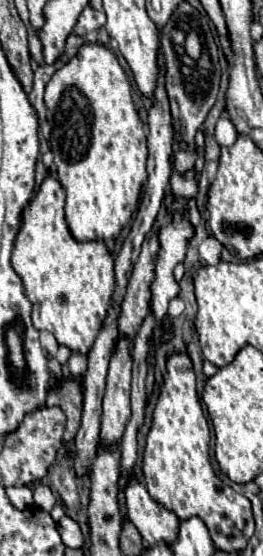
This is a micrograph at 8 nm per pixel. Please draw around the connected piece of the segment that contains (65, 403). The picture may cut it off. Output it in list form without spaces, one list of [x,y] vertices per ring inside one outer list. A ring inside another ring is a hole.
[[[68,379],[60,387],[50,391],[50,399],[46,399],[46,407],[58,405],[66,417],[68,425],[64,431],[64,441],[72,441],[80,427],[80,415],[82,415],[82,383],[78,379]]]

